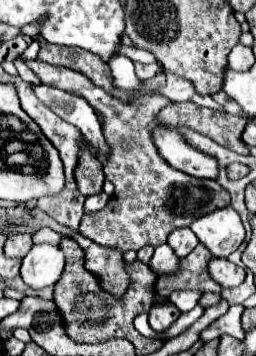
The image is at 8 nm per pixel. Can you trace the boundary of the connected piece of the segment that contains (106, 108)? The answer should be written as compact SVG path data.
M37 59L27 61L27 65L39 75L41 83L81 95L105 119L103 135L111 145L111 155L105 161L103 171L105 177L115 185L115 195L101 211L83 215L79 225L79 233L83 237L103 247L115 247L121 253L139 251L145 245L157 247L167 243L169 233L179 225L191 225L201 215L229 205L229 193L217 181L179 173L157 153L157 147L149 135L149 123L165 105L171 103L171 99L163 95L137 95L123 101L109 95L101 87L95 87L85 75L77 71L45 65Z

